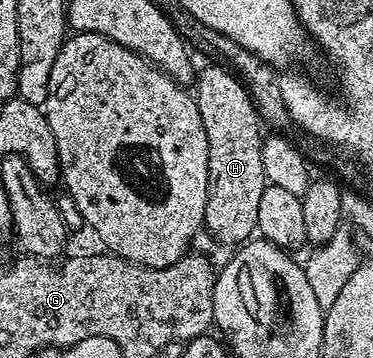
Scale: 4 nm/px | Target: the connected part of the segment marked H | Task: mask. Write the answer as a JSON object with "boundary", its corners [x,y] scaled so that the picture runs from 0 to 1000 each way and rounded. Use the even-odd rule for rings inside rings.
{"boundary":[[[587,173],[555,182],[558,190],[531,193],[528,232],[517,246],[523,293],[539,318],[539,352],[550,352],[544,385],[560,430],[544,623],[552,645],[566,645],[571,668],[598,682],[649,687],[686,656],[689,581],[702,534],[718,517],[705,461],[710,369],[702,369],[694,313],[662,237],[617,187]]]}

